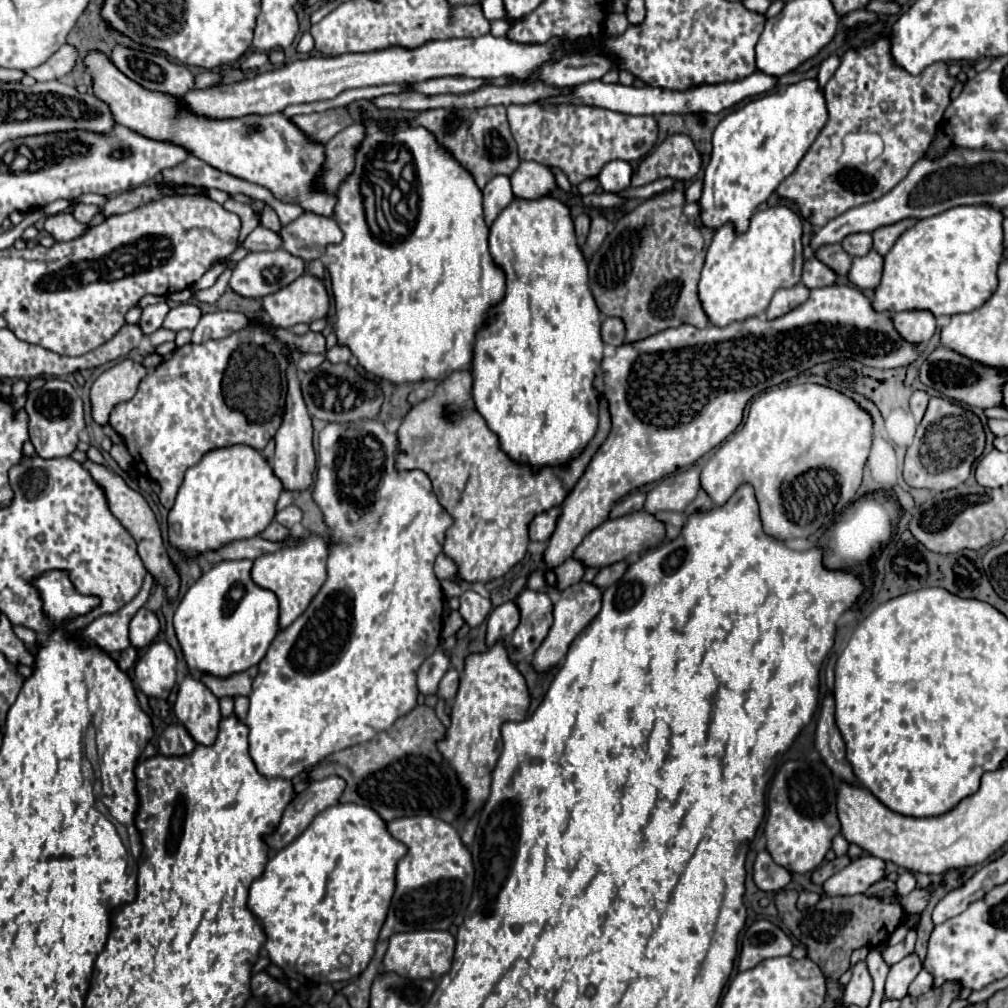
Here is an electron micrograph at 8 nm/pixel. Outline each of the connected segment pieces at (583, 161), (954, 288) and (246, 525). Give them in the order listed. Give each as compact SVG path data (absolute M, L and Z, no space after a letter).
M509 105L507 119L519 145L519 157L561 169L571 185L597 177L609 161L635 161L657 143L657 121L651 115L623 115L587 105Z
M961 205L939 215L919 219L907 229L885 255L885 269L879 287L873 291L875 311L931 311L935 317L967 313L981 307L997 287L997 267L1003 257L1003 215L987 205Z
M233 445L227 449L209 451L197 465L185 471L185 479L179 487L175 505L169 511L169 543L181 555L197 557L199 551L211 551L211 547L223 547L235 539L251 539L265 531L265 527L275 517L275 503L283 491L281 481L273 475L273 469L263 459L261 451L255 451L247 445Z

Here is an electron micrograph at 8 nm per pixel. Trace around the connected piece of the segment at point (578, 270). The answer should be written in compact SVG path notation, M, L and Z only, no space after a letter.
M543 197L539 201L525 201L525 199L513 199L509 207L495 219L491 225L489 235L489 251L497 267L503 269L507 279L505 299L495 307L495 319L491 325L481 329L475 339L475 357L473 357L473 401L475 409L481 413L481 417L487 421L487 427L499 437L499 447L509 455L511 461L519 465L529 465L533 471L539 471L543 467L567 467L573 459L577 459L587 443L593 439L597 431L597 391L593 387L595 371L599 369L599 363L603 359L603 341L601 341L601 313L595 305L595 299L591 295L589 283L587 283L587 261L577 247L575 231L573 231L573 219L569 215L569 209L559 203L553 197Z

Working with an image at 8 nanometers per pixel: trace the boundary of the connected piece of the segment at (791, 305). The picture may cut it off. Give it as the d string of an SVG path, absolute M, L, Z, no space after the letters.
M799 283L791 289L779 289L773 299L771 299L771 305L767 309L767 319L777 319L779 315L787 315L787 311L793 311L795 307L799 307L801 303L807 301L807 295L809 295L809 289Z

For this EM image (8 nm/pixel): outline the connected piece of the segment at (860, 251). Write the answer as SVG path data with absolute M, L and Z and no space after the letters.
M853 233L853 235L847 235L847 237L841 241L841 247L843 247L851 257L865 255L865 253L869 253L869 249L873 247L871 233Z

